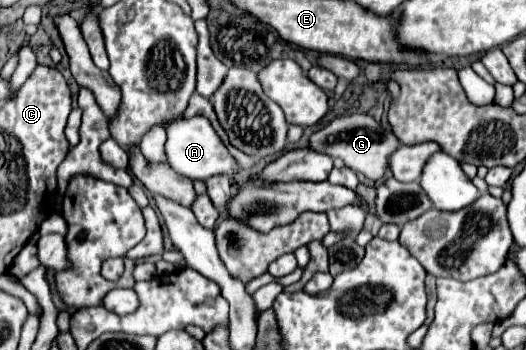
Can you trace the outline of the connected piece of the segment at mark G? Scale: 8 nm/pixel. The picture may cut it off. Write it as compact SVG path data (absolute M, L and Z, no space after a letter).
M350 114L350 116L340 116L326 124L324 128L316 130L310 136L310 148L328 156L340 158L348 168L354 172L362 172L366 178L372 182L378 182L384 178L388 170L388 158L394 148L398 148L402 142L394 136L392 130L384 130L372 116L368 114Z

